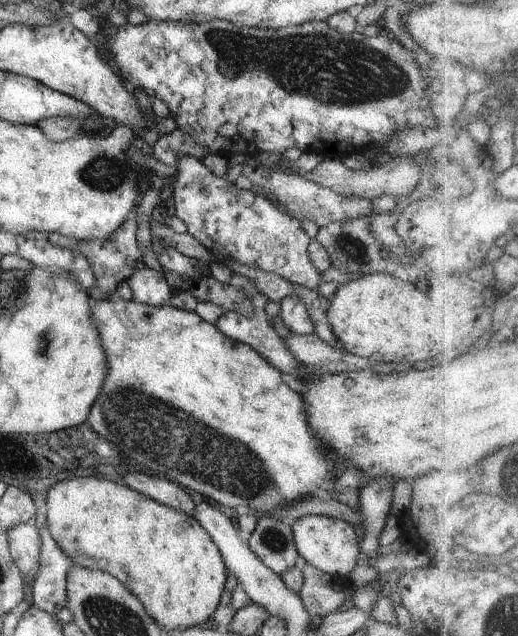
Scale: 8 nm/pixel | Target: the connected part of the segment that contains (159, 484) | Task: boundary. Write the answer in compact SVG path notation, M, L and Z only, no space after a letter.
M127 473L123 479L125 481L121 481L121 483L125 486L140 492L153 501L181 511L186 515L195 515L197 504L191 495L185 489L181 489L179 485L175 485L167 479L155 477L155 475L145 475L145 473Z

